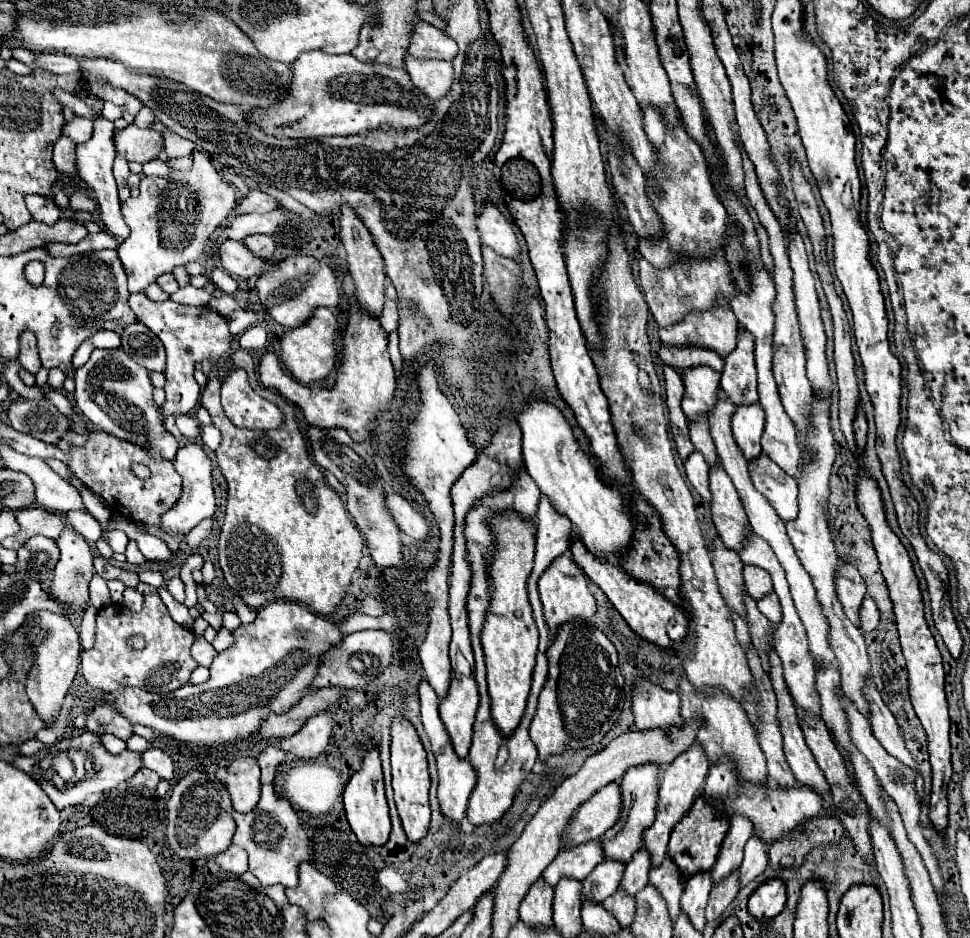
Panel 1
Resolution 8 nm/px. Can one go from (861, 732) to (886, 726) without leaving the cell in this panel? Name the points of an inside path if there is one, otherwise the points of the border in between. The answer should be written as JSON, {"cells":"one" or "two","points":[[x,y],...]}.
{"cells":"two","points":[[869,719],[872,732],[878,739],[878,742],[880,742],[890,756],[897,758],[902,763]]}

